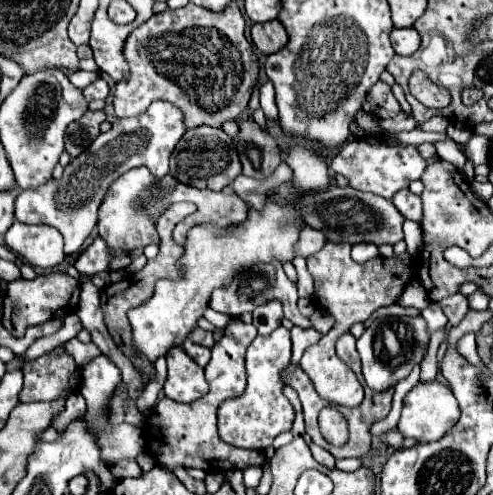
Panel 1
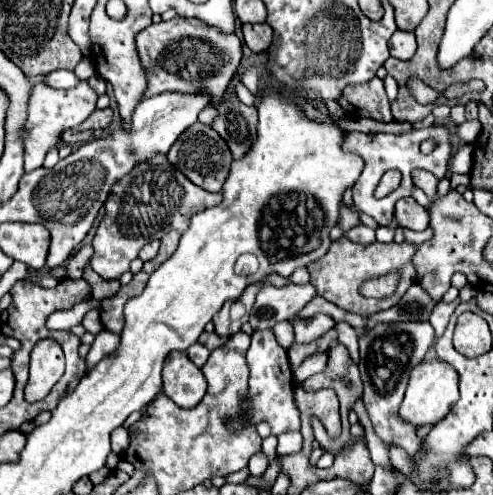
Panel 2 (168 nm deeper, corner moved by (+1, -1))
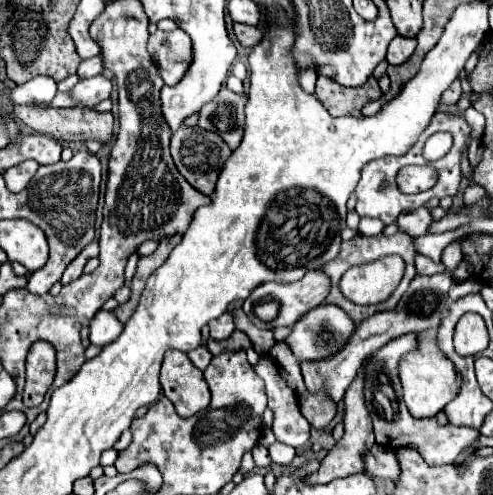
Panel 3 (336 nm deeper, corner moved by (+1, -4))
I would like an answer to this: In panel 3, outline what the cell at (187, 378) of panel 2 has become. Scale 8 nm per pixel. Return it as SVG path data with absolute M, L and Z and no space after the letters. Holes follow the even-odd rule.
M167 351L161 365L161 389L181 417L191 417L209 405L209 387L203 373L189 363L183 351Z

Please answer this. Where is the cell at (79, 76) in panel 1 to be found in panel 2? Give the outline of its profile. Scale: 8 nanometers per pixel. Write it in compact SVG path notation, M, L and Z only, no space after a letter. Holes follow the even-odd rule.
M57 70L57 72L49 72L47 76L43 76L43 84L47 84L49 88L73 88L77 86L77 82L79 80L69 70Z

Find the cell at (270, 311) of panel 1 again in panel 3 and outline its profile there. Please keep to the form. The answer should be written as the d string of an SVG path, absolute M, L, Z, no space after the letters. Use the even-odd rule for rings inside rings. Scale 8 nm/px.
M307 271L303 275L303 279L295 281L295 283L287 283L287 285L281 285L281 283L265 283L261 287L257 287L257 291L253 291L253 295L249 295L249 299L243 303L243 311L247 313L247 317L251 319L251 323L255 323L259 329L275 329L275 327L283 327L283 325L293 325L297 323L307 311L319 307L325 297L329 295L329 289L331 289L331 281L325 273L321 271ZM261 301L277 301L279 303L279 313L273 321L261 321L257 315L255 315L255 305L259 305Z

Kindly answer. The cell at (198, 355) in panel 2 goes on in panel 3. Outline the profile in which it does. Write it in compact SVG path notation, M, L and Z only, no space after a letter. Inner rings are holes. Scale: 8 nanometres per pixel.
M199 345L197 349L189 351L187 355L189 355L189 359L193 361L193 365L195 365L197 369L201 369L201 371L203 371L203 369L209 365L209 361L211 361L211 353L209 353L209 349L207 349L205 345Z

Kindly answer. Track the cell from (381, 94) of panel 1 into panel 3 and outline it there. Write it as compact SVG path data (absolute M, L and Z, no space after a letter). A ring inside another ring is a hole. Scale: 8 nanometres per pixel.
M319 77L315 95L333 117L363 117L361 109L367 103L381 99L383 93L375 77L371 77L363 87L341 87L339 83L329 81L327 77Z

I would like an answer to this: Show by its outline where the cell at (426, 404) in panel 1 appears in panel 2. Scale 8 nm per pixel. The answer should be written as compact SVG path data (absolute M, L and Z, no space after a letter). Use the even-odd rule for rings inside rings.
M425 358L421 364L417 364L417 368L413 368L409 376L405 400L401 404L401 418L417 426L437 424L457 402L459 396L457 384L459 384L459 376L453 366L443 364L443 360L439 358Z

